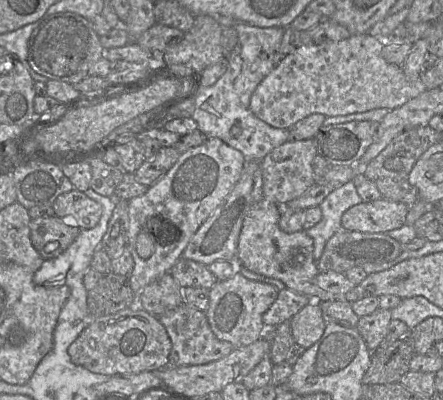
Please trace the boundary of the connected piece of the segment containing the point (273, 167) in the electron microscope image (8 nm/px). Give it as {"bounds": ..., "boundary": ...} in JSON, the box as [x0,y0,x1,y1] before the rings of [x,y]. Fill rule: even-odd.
{"bounds":[260,138,316,205],"boundary":[[[314,138],[288,140],[266,154],[260,161],[264,199],[285,205],[308,190],[314,184],[312,161],[316,154]]]}

